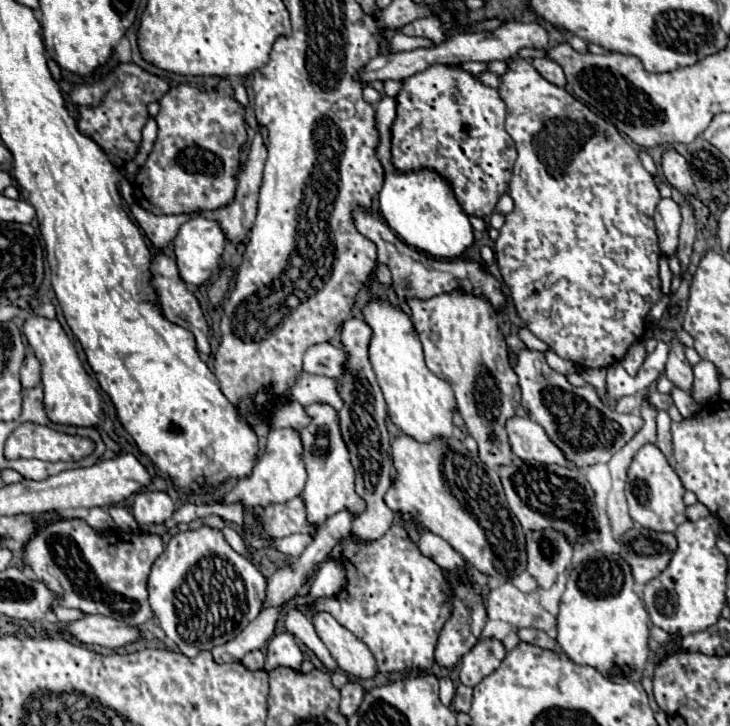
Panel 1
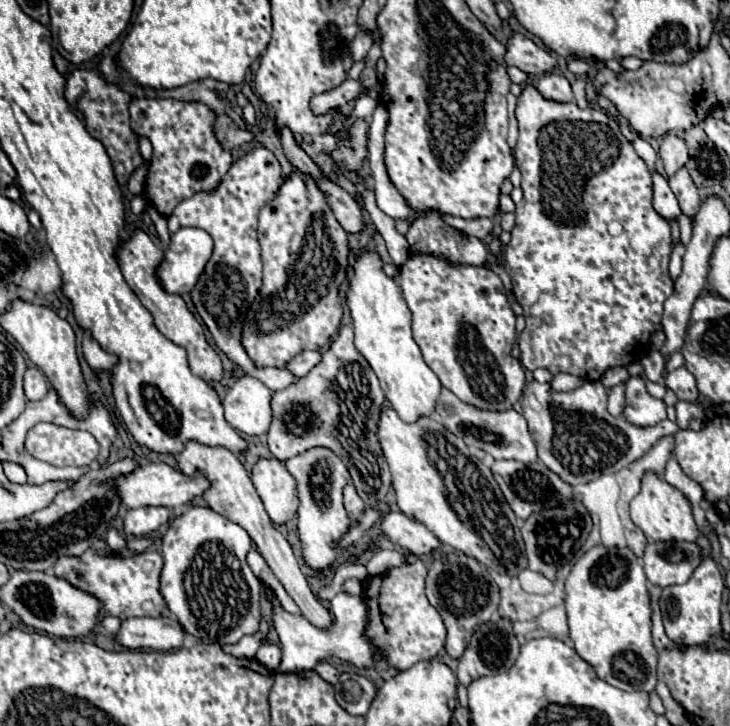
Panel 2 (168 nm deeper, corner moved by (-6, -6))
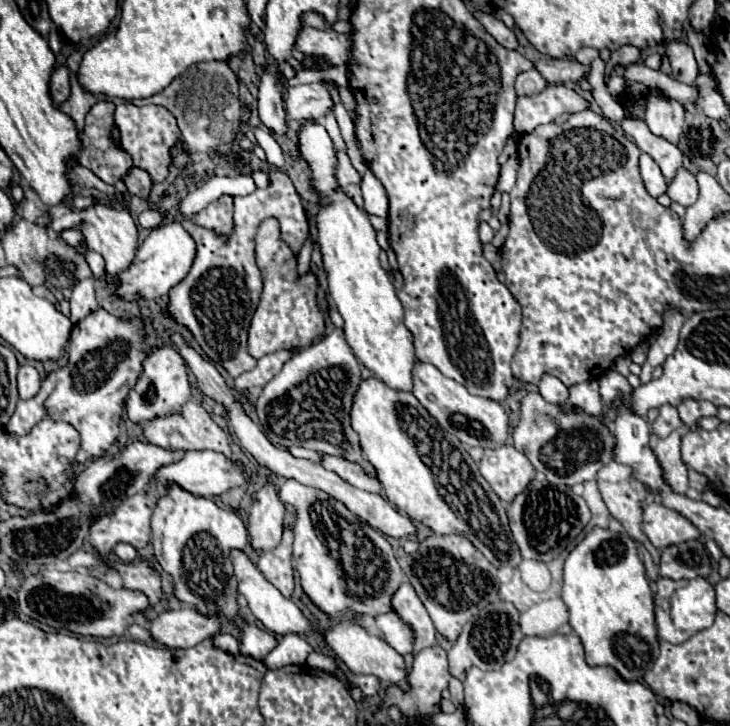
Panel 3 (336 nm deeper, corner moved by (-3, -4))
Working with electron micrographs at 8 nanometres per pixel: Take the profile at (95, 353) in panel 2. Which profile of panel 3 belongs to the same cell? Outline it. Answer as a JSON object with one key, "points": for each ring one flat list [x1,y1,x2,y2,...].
{"points":[[99,308,87,318,79,320,69,338,67,364,51,374,41,384,35,398,19,400,15,414,7,424,11,434,27,434,43,418,53,418,71,424,81,436,81,450,77,462,99,458,119,436,119,420,129,390,143,372,145,358,145,324,141,318,119,318]]}

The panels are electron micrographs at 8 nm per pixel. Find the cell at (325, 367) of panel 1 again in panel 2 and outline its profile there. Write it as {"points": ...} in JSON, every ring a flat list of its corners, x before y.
{"points":[[300,352,294,360,290,360,286,364,286,368,294,374,294,376,306,376,306,372,310,372,310,368,314,368,314,364,318,364,318,360,322,360,320,352]]}

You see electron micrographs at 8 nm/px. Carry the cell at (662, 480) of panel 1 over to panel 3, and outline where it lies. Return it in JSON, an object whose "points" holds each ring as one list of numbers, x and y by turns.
{"points":[[657,502,643,508,643,532,659,550,699,538,699,530,687,518]]}

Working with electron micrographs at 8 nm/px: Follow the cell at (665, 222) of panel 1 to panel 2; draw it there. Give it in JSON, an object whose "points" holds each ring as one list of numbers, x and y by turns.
{"points":[[654,172,652,182,654,182,654,210,668,222,678,220,678,216,682,212,680,212,680,206,678,206,674,192,670,192,668,180,664,176,660,176,658,172]]}

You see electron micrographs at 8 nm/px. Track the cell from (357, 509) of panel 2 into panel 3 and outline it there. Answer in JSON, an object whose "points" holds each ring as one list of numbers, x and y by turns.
{"points":[[321,454,321,466,337,472,351,486,379,486,379,482,375,478,371,478,369,474,363,474,363,468,357,462,347,462,345,458]]}

